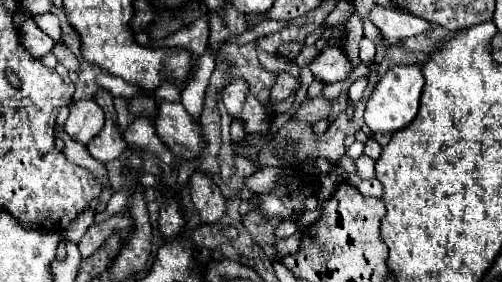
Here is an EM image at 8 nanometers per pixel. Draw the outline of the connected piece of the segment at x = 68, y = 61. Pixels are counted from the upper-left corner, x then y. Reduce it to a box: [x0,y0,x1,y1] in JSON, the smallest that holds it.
[52,42,78,72]

